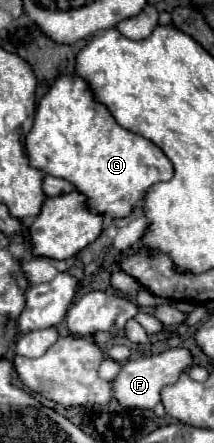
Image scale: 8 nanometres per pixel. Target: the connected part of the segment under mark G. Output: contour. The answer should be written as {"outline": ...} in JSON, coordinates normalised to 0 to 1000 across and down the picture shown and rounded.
{"outline":[[[271,169],[224,210],[187,223],[168,242],[168,264],[140,300],[121,305],[121,341],[140,354],[140,372],[327,409],[374,436],[411,445],[411,463],[430,476],[477,481],[486,490],[589,490],[626,458],[673,445],[701,418],[804,404],[804,368],[757,345],[748,332],[729,332],[710,318],[673,314],[664,305],[636,305],[542,278],[514,246],[449,228],[439,205],[421,201],[411,183],[374,169]]]}

